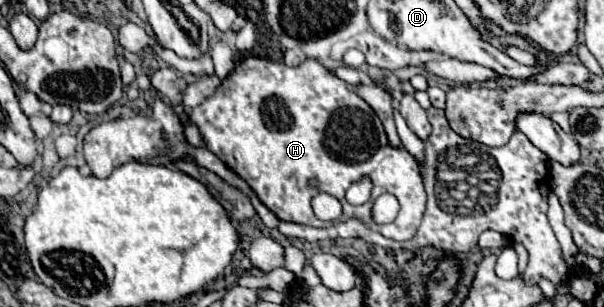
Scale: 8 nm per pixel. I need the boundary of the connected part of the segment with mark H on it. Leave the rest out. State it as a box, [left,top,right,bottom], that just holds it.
[188,58,426,240]

